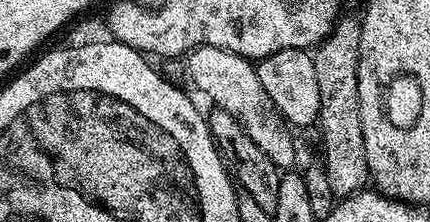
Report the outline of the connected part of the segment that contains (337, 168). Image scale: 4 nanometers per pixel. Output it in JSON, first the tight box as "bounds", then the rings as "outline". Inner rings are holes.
{"bounds":[313,16,370,198],"outline":[[[342,16],[313,53],[315,75],[319,78],[321,99],[321,145],[325,148],[323,164],[331,191],[337,198],[360,193],[370,184],[367,147],[363,147],[363,123],[359,115],[359,39],[361,23],[355,16]]]}

